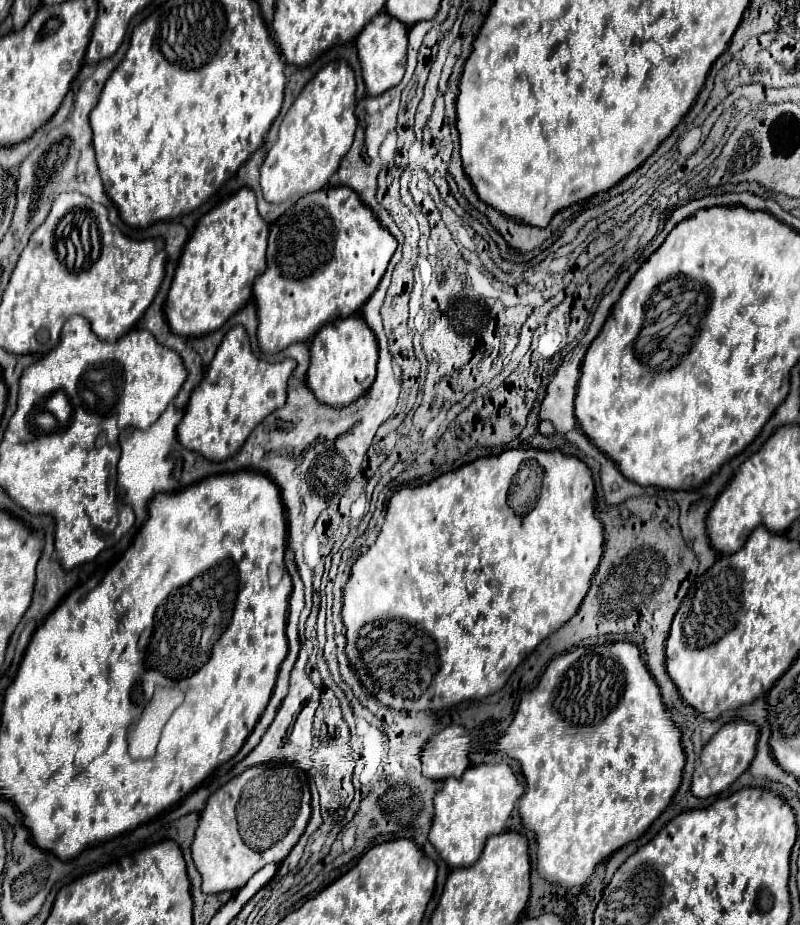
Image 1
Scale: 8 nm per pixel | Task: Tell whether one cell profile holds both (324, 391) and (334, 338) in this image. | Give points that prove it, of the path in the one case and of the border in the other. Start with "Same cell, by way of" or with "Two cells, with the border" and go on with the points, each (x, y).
Same cell, by way of (337, 369)

